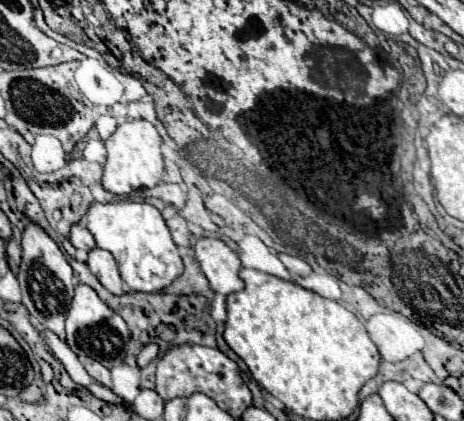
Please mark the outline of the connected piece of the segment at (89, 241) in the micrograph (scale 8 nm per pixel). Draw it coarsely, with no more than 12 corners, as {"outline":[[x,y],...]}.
{"outline":[[74,225],[70,243],[90,253],[96,247],[94,237],[84,225]]}

